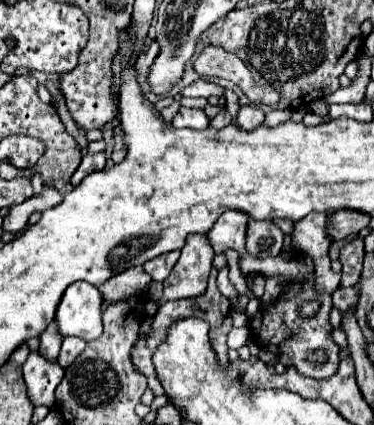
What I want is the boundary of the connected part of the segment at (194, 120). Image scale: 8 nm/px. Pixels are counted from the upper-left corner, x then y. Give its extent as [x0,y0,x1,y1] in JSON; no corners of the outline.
[172,107,210,129]

